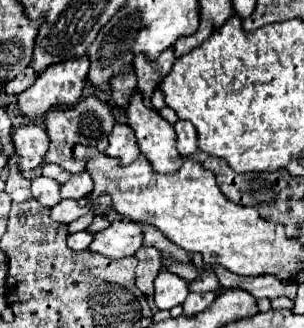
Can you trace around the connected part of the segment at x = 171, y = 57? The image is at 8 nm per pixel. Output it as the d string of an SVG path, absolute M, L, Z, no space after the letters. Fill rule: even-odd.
M171 48L161 52L157 60L149 60L145 54L137 54L133 58L133 68L139 80L139 90L147 106L151 106L151 94L159 86L159 82L169 74L173 62L175 62L175 52Z

